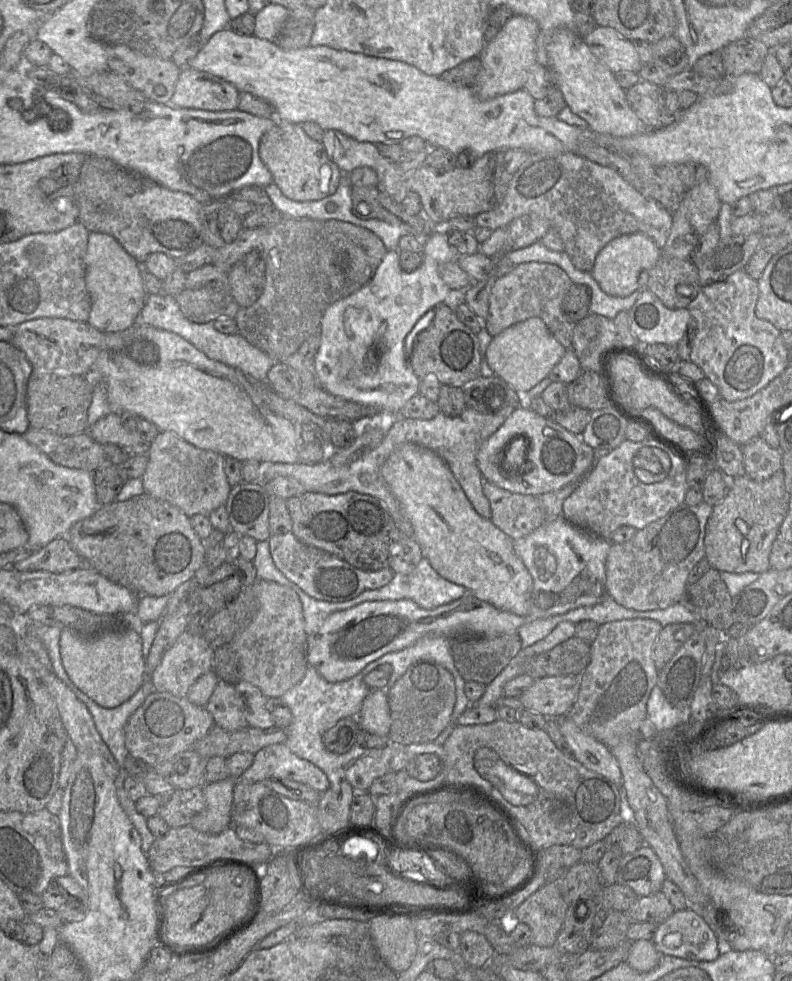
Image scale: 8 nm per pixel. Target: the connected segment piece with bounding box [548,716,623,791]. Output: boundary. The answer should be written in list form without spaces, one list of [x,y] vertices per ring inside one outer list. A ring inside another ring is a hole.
[[[569,716],[548,719],[558,719],[560,731],[571,748],[572,756],[588,770],[613,782],[619,791],[619,787],[623,786],[623,776],[610,749],[582,731]]]

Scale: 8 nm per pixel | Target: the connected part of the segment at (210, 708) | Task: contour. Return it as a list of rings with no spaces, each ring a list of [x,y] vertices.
[[[219,680],[205,708],[212,715],[215,726],[223,730],[237,731],[248,727],[243,703],[233,684]]]

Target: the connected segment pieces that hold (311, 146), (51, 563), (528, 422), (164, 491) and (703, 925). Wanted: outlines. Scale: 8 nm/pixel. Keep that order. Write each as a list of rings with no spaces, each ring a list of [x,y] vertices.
[[[273,120],[275,126],[259,143],[259,156],[275,184],[287,198],[298,201],[318,201],[335,193],[345,176],[330,160],[321,142],[311,139],[299,124]]]
[[[64,537],[56,538],[36,549],[29,556],[13,563],[17,571],[47,571],[63,573],[80,567],[81,558],[70,547]]]
[[[523,407],[516,408],[499,429],[482,443],[476,456],[483,481],[488,481],[509,492],[533,496],[559,490],[576,481],[587,472],[593,458],[594,449],[580,436]]]
[[[160,431],[146,453],[148,464],[141,477],[144,493],[166,501],[185,515],[208,516],[224,506],[231,486],[224,471],[225,456],[195,447],[171,431]]]
[[[689,908],[675,910],[669,918],[658,924],[652,942],[662,955],[694,961],[713,961],[723,949],[723,944],[704,919]]]

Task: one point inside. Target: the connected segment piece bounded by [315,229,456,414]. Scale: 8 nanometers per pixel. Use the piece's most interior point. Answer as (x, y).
(372, 324)

